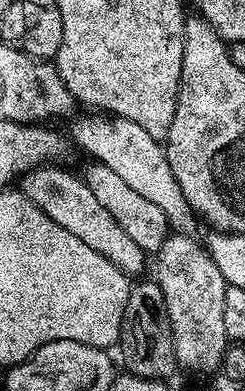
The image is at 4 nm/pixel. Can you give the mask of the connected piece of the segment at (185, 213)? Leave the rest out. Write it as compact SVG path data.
M102 112L88 113L92 114L80 116L71 124L71 141L74 140L97 163L112 169L124 184L140 192L144 200L152 200L152 204L164 212L167 223L175 231L193 235L196 214L186 203L176 176L172 176L165 145L159 139L148 136L148 132L144 132L144 128L132 120Z

